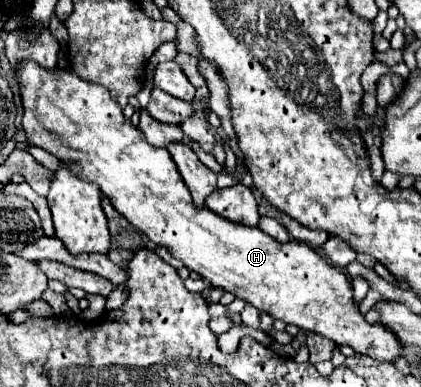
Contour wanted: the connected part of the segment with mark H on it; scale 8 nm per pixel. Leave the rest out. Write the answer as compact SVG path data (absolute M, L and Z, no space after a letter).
M22 61L16 79L20 85L24 105L22 127L26 131L28 143L52 153L60 161L68 161L68 165L72 165L72 169L76 169L76 173L80 173L84 181L92 181L94 185L98 185L102 195L106 195L110 203L136 229L144 231L148 239L156 245L166 247L190 271L196 271L206 281L210 281L212 287L230 291L232 295L244 299L246 303L254 305L256 309L268 313L274 319L294 323L302 331L314 331L318 335L324 335L336 341L338 345L348 345L356 353L368 355L376 361L394 363L394 359L404 357L398 337L392 331L388 331L388 327L384 327L382 323L368 323L366 317L360 313L360 309L354 303L354 291L346 271L330 265L306 243L278 243L258 227L238 225L212 213L206 207L194 207L192 197L170 153L166 149L158 149L146 143L144 133L140 133L138 127L134 127L130 119L122 115L122 109L116 105L116 101L112 101L110 93L102 85L84 81L68 69L44 69L40 65L34 65L34 61Z

